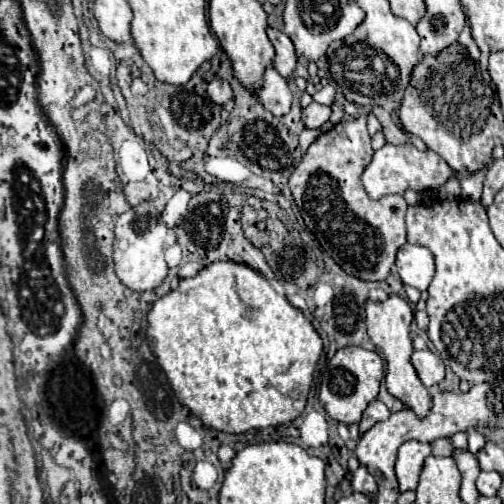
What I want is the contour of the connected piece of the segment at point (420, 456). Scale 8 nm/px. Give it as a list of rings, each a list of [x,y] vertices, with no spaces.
[[[407,441],[399,447],[395,473],[397,473],[397,479],[399,479],[399,489],[401,491],[417,489],[419,475],[423,471],[423,461],[429,455],[431,455],[431,445],[429,443]]]

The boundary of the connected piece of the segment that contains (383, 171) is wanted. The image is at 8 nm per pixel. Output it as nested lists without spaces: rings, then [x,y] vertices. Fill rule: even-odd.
[[[385,145],[379,151],[375,151],[369,163],[369,167],[363,171],[363,185],[365,191],[369,193],[371,199],[381,199],[385,195],[391,193],[399,193],[403,195],[403,191],[407,187],[415,189],[415,191],[423,191],[423,189],[435,189],[439,185],[443,185],[449,177],[453,177],[451,167],[447,167],[447,163],[433,151],[417,151],[413,145]]]

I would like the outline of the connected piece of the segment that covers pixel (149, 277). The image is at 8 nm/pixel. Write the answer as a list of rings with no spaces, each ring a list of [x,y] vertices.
[[[151,199],[141,201],[139,205],[119,215],[115,225],[113,255],[115,255],[117,277],[133,291],[153,291],[167,277],[169,267],[163,255],[165,249],[169,249],[175,243],[177,243],[177,235],[171,227],[163,223],[163,217],[159,215],[159,207]]]

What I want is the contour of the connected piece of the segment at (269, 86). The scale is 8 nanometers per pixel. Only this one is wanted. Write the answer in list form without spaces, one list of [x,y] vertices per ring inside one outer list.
[[[267,67],[265,75],[263,75],[263,87],[259,91],[259,99],[261,99],[263,107],[277,117],[289,113],[293,93],[287,87],[285,79],[281,79],[281,75],[273,67]]]

